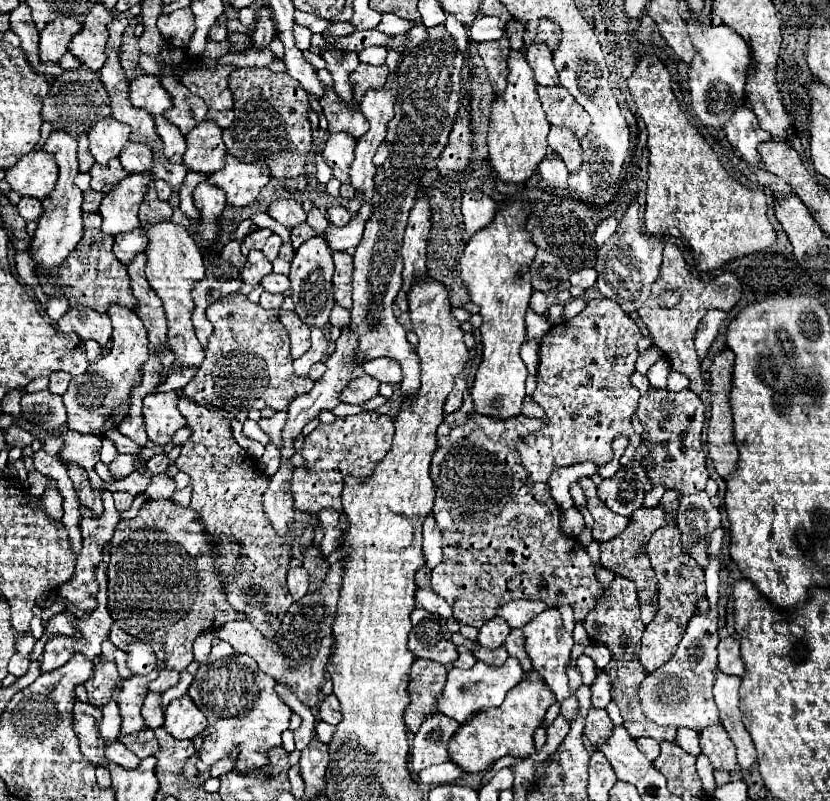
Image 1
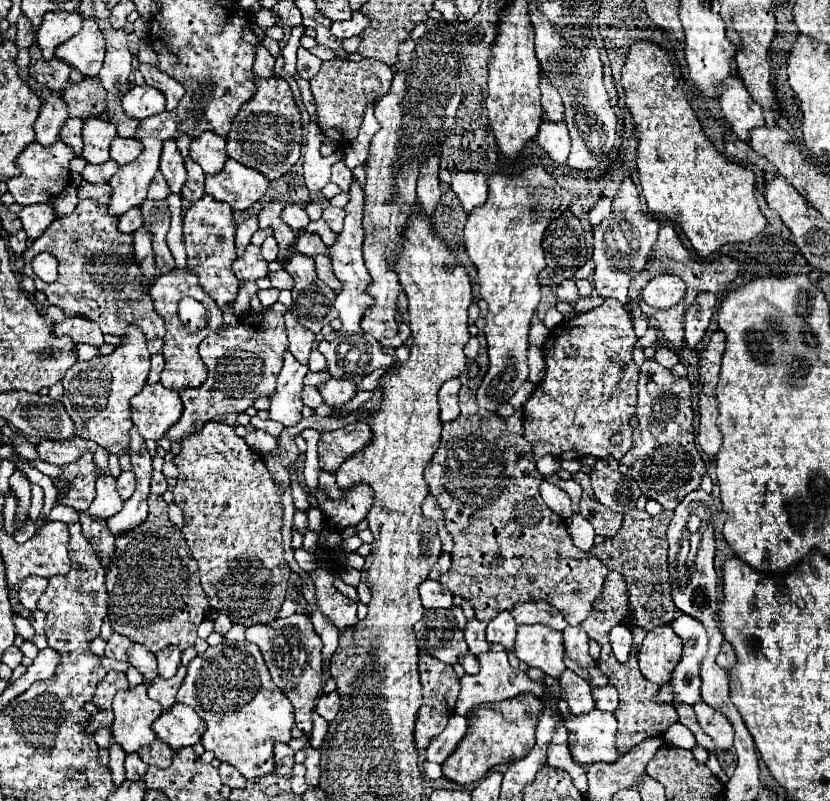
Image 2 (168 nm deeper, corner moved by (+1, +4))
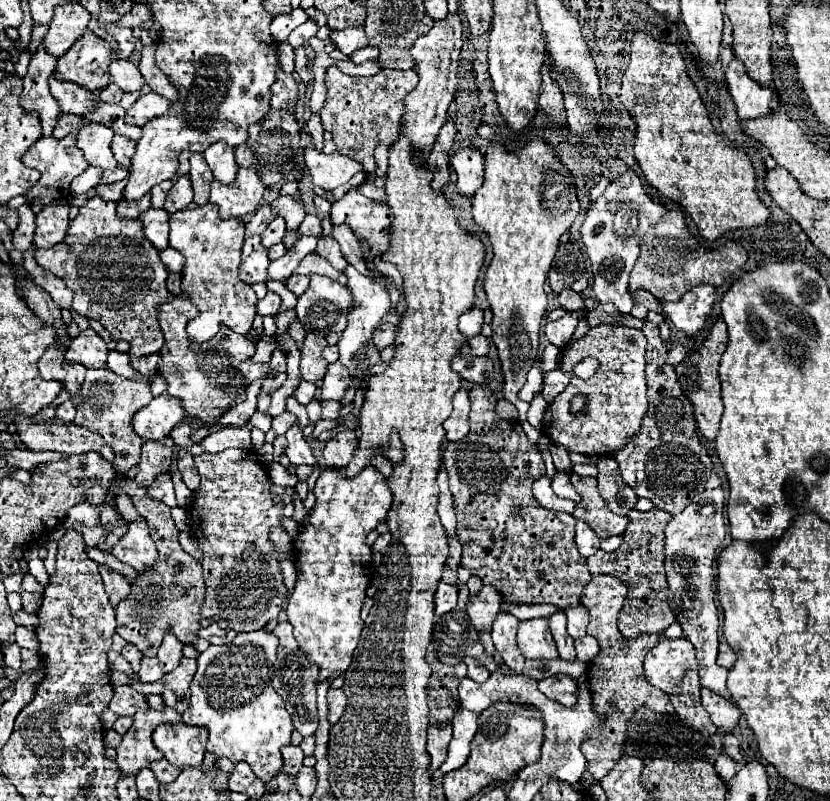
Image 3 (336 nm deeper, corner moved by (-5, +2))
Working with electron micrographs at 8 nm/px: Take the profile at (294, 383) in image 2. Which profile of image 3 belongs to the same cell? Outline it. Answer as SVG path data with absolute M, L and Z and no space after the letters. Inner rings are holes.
M294 425L294 427L288 429L286 439L288 439L286 455L288 455L288 459L290 459L292 465L316 465L312 449L306 443L306 439L304 439L304 435L302 435L302 431L300 431L298 425Z

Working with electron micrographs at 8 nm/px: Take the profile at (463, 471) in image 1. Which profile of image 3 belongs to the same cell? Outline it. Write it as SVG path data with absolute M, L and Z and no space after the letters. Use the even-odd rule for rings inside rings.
M484 387L470 389L470 433L464 441L448 445L444 463L450 477L450 491L454 495L454 511L458 517L456 533L462 543L462 565L474 575L482 577L486 585L494 585L504 601L520 603L552 603L558 609L578 605L584 587L592 579L586 559L578 553L574 543L576 519L568 513L554 513L542 509L532 497L532 483L546 473L544 459L534 443L528 441L524 429L516 421L502 421L496 415L496 395Z

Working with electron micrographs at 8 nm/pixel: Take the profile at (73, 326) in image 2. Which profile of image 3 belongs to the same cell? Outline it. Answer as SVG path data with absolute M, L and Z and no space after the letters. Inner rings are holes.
M88 329L82 331L70 345L70 349L64 355L66 363L80 363L90 369L106 369L106 357L108 347L102 337L96 335L96 331Z

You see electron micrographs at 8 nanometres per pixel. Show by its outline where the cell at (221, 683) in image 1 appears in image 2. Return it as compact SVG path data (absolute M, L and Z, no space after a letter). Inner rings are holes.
M240 641L240 643L220 643L216 647L208 647L204 655L198 655L188 665L188 675L184 679L184 685L180 687L176 695L178 703L190 705L206 723L206 731L202 735L202 745L206 751L212 751L218 761L226 761L234 765L246 779L250 777L262 777L274 771L272 761L272 747L274 743L288 743L290 729L294 725L294 713L292 705L288 703L282 689L270 679L268 667L264 665L264 659L252 643Z

